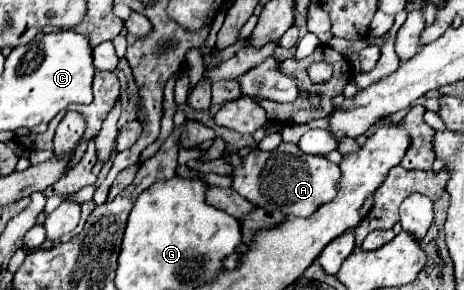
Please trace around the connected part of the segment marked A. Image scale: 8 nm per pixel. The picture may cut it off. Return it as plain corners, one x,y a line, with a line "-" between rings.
283,142
273,152
255,150
243,158
241,166
233,170
233,190
259,208
281,210
283,214
309,216
325,202
337,196
341,170
325,156
301,154
301,148
293,142

